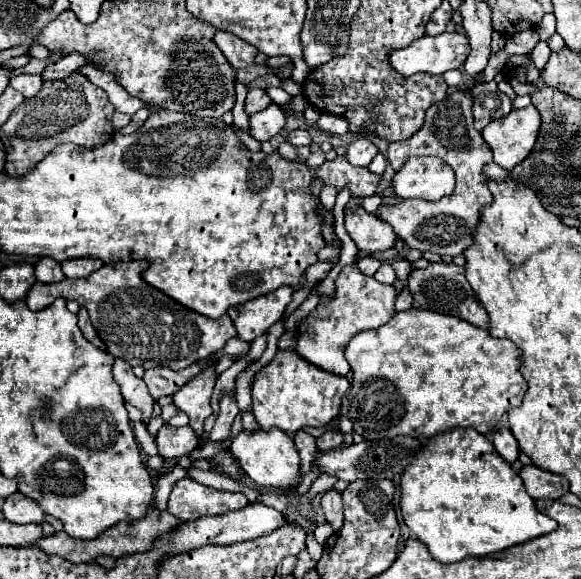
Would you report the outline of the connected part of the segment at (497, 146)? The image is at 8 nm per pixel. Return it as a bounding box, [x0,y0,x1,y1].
[481,105,539,171]

